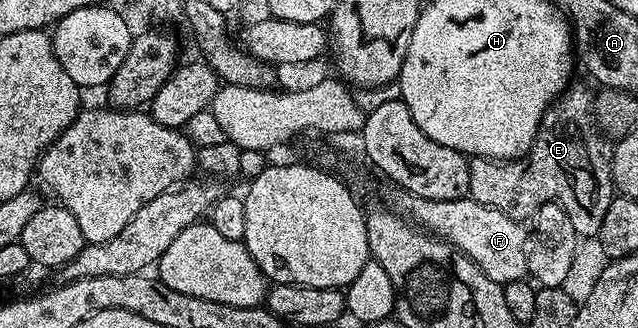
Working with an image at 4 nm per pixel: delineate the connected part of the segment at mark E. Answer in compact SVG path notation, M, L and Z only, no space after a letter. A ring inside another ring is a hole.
M573 89L561 94L548 111L543 115L541 125L533 140L533 146L522 157L512 161L492 161L490 157L469 157L469 196L487 207L495 207L495 211L503 211L503 215L518 219L529 219L544 204L558 204L571 217L578 238L596 238L599 227L603 227L603 215L607 215L607 207L612 203L615 190L613 188L613 145L610 138L597 135L593 138L585 129L593 129L594 94L585 89Z

